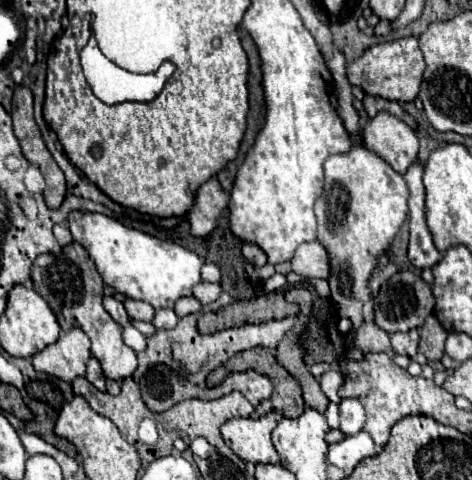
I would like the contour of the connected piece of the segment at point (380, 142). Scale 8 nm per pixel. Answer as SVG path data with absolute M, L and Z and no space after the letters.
M380 112L362 130L364 146L386 160L398 174L404 174L418 160L418 136L400 118Z

